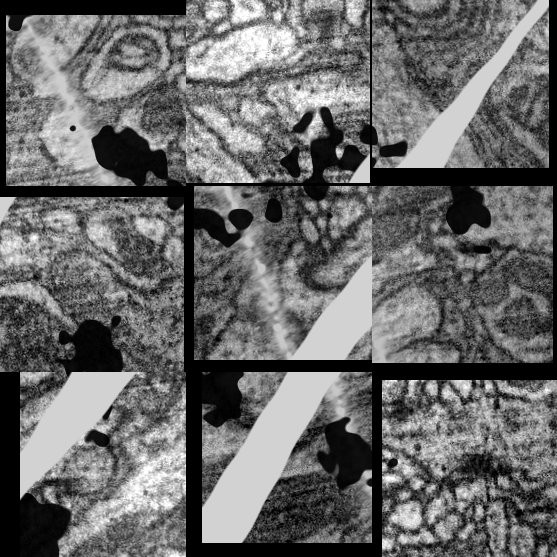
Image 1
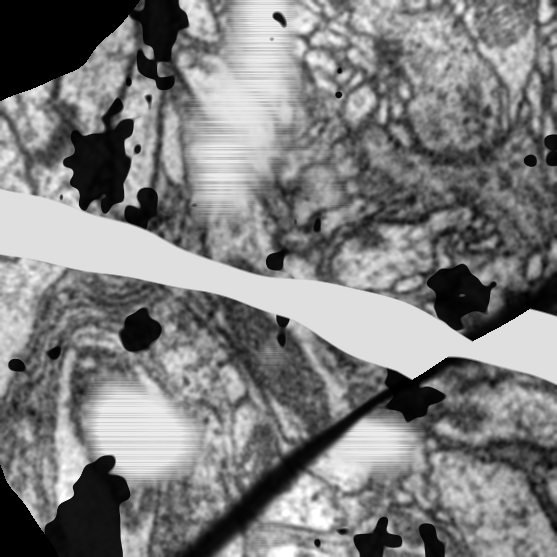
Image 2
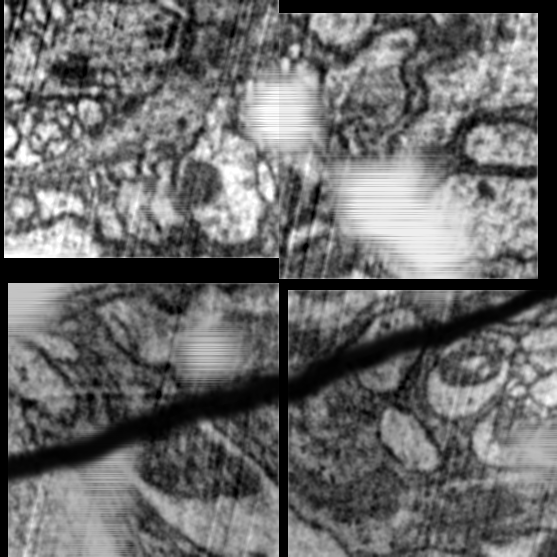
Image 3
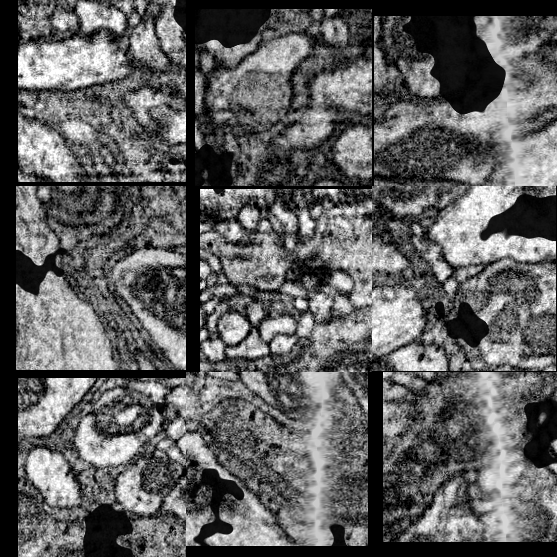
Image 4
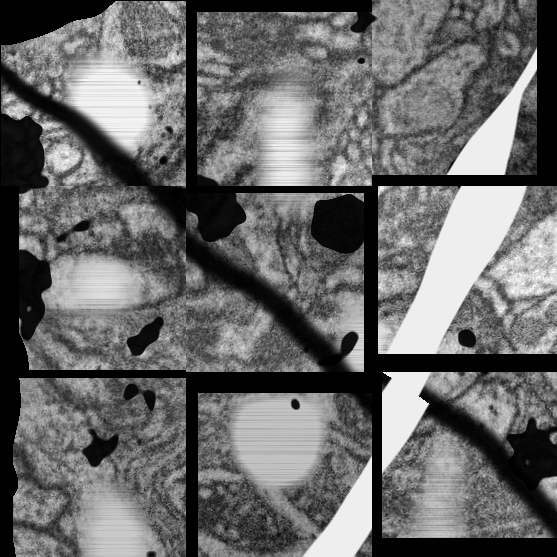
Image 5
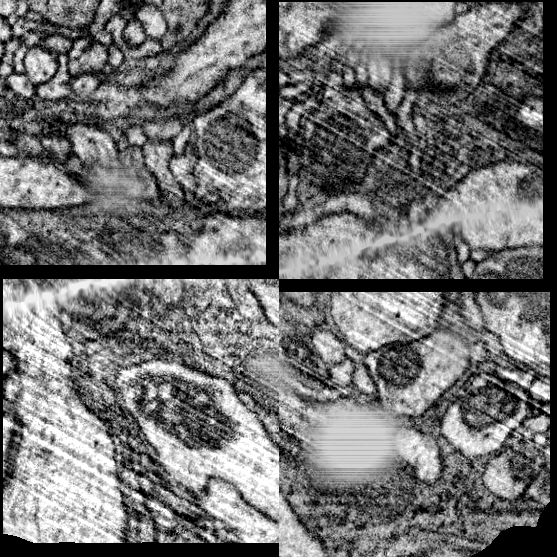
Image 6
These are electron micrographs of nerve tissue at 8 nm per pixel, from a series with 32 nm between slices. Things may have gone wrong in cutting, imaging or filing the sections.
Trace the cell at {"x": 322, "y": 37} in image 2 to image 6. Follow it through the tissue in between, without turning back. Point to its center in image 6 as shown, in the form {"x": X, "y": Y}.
{"x": 58, "y": 44}

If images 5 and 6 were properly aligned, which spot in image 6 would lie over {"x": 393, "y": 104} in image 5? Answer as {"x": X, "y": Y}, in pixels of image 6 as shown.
{"x": 417, "y": 60}

